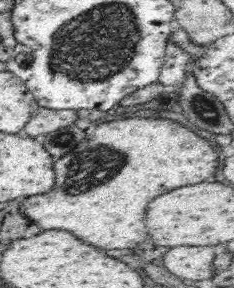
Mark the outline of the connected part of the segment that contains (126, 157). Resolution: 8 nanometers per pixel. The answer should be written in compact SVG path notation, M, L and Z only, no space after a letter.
M127 118L107 122L99 124L83 142L79 142L75 150L55 160L53 188L46 193L20 199L19 209L23 218L37 225L42 232L67 230L83 244L103 250L133 248L147 238L145 218L153 198L181 186L207 181L215 174L217 166L217 154L209 142L179 123L155 118Z

